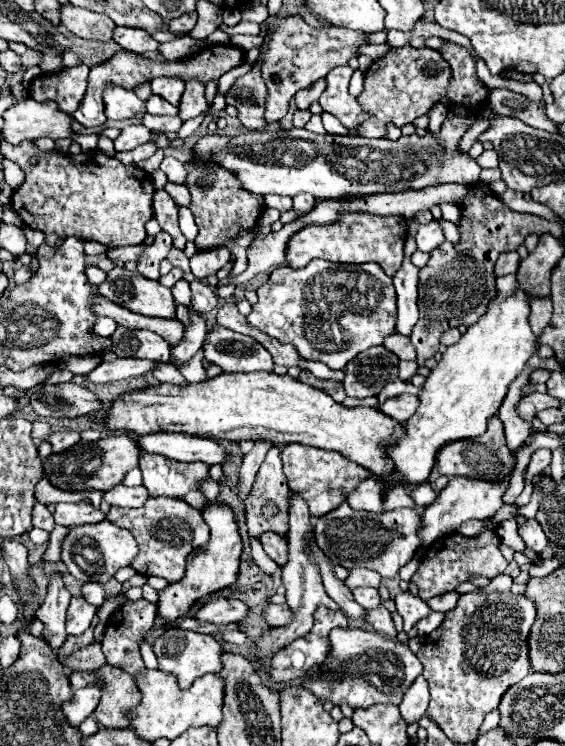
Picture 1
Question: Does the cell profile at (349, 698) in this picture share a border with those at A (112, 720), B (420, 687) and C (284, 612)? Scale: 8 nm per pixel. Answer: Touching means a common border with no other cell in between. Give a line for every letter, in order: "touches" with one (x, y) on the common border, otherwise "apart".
A: apart
B: touches (407, 688)
C: apart

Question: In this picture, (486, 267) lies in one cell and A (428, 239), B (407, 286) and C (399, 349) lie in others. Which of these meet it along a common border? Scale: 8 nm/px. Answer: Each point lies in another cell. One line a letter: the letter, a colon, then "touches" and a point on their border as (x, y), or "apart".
A: touches (437, 246)
B: touches (417, 302)
C: touches (413, 347)

